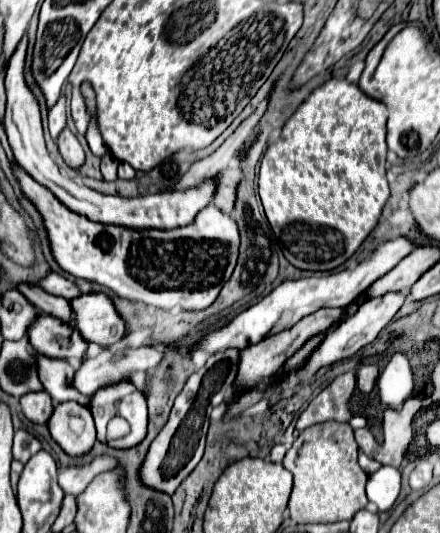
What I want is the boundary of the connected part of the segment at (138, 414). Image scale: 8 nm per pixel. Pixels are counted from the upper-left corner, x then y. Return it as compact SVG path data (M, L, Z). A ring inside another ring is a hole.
M122 380L118 384L112 384L112 386L106 386L106 388L100 388L94 398L90 400L90 412L94 416L94 424L96 424L96 438L112 448L130 448L134 444L138 444L144 436L146 436L146 426L148 426L148 408L146 408L146 398L142 394L142 390L138 390L134 386L132 380ZM112 416L122 416L128 420L130 424L130 432L124 436L124 438L118 438L118 440L108 440L106 438L106 424Z

